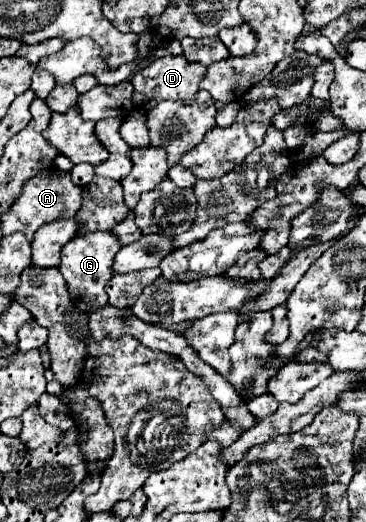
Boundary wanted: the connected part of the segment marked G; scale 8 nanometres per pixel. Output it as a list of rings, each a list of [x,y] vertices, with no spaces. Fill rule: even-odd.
[[[94,233],[94,235],[80,235],[74,237],[70,243],[62,247],[62,261],[58,265],[60,273],[64,275],[68,283],[68,293],[74,301],[74,305],[84,313],[94,313],[98,307],[108,305],[108,295],[104,291],[106,283],[112,279],[110,263],[114,255],[118,253],[118,239],[114,239],[114,233]]]

